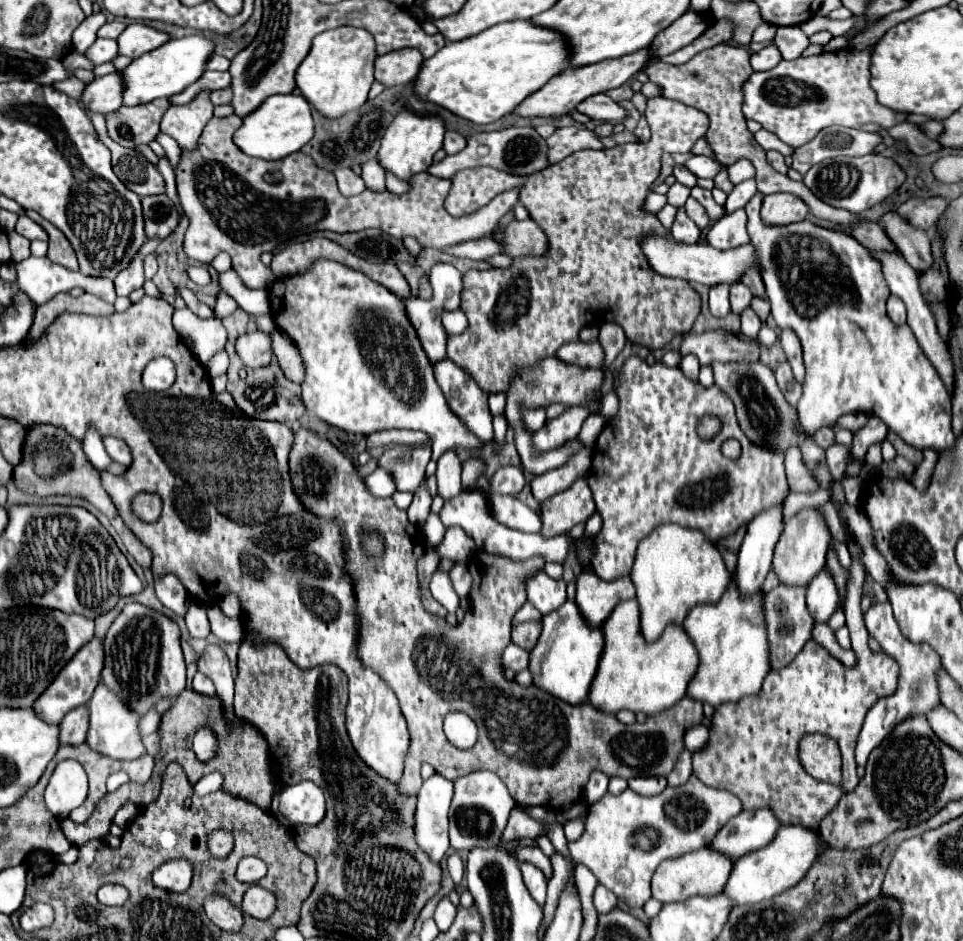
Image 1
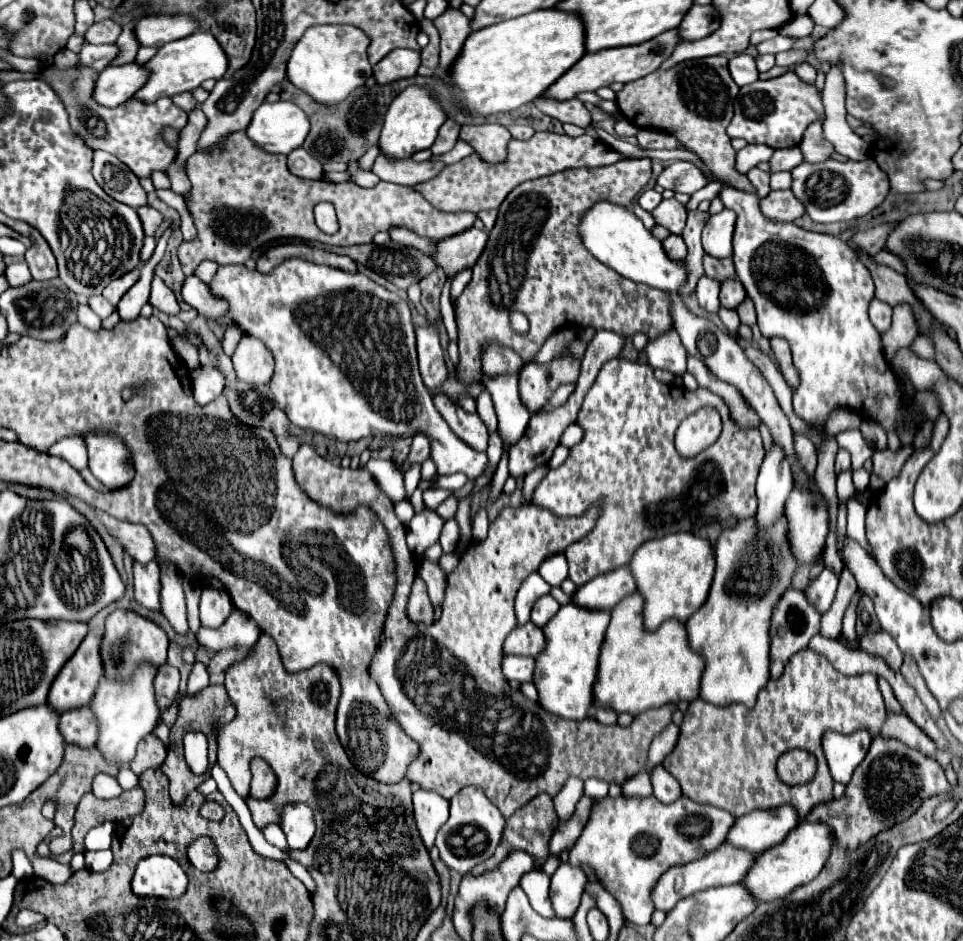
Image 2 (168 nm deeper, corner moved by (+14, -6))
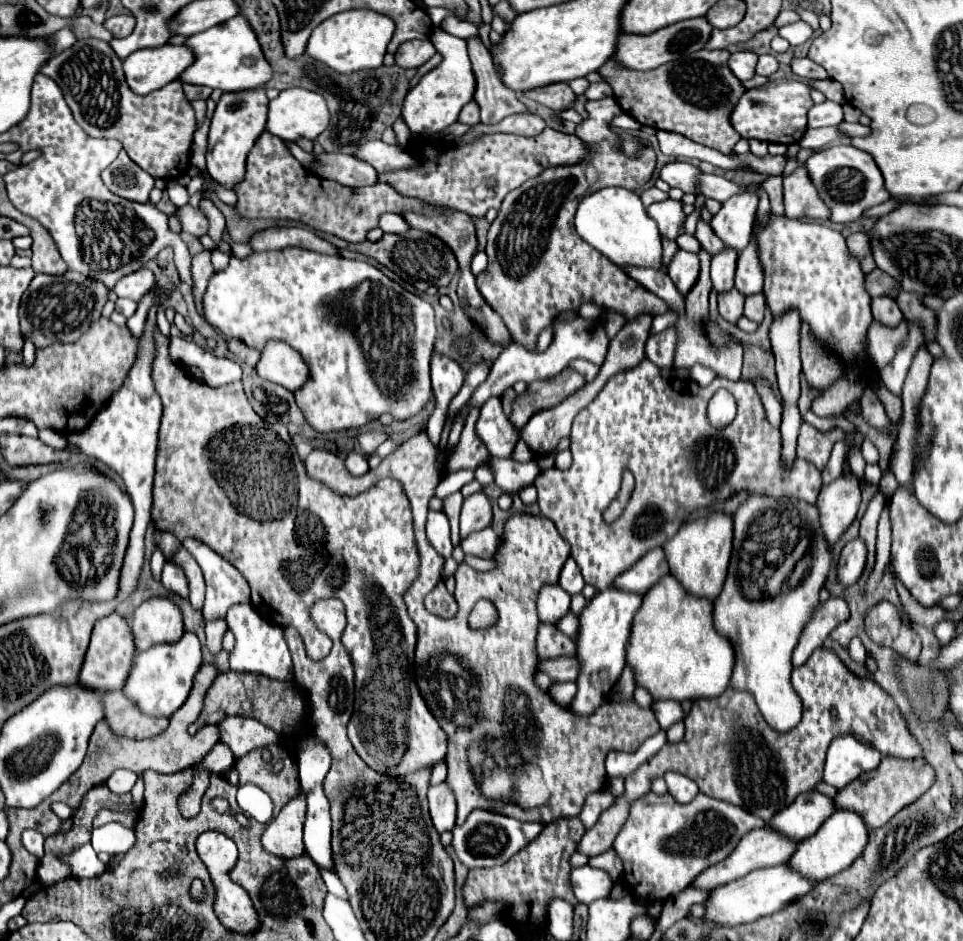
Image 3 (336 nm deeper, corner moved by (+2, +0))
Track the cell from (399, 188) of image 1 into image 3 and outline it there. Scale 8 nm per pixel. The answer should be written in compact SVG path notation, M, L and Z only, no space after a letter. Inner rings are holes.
M324 153L316 157L316 175L332 181L340 181L348 187L364 187L364 185L376 185L378 183L378 171L352 155L340 155L340 153Z

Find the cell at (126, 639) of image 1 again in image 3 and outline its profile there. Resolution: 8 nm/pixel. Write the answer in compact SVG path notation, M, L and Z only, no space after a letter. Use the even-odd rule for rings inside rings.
M148 599L132 617L132 637L138 651L156 643L176 643L184 635L180 609L168 599Z

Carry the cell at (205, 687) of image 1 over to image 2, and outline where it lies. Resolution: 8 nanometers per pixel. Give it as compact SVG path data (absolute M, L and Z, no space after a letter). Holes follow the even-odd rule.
M196 661L194 663L194 669L192 669L192 673L190 673L190 677L188 677L188 695L194 695L194 693L198 693L198 691L202 691L204 687L208 687L208 671L206 671L206 665L204 663L200 663L200 661Z

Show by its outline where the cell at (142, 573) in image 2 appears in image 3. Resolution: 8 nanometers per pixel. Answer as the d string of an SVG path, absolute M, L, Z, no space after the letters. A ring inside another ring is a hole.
M156 549L156 551L154 551L154 555L152 555L152 561L150 561L150 569L152 569L152 577L154 577L156 581L160 581L160 573L162 573L162 567L164 567L164 561L166 561L166 557L162 555L162 551L160 551L160 549Z

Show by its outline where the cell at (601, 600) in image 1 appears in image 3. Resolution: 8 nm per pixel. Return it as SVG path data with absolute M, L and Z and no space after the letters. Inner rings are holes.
M652 549L640 561L636 561L626 573L620 573L612 587L626 589L636 595L644 595L652 585L656 585L664 575L668 575L668 563L664 551Z

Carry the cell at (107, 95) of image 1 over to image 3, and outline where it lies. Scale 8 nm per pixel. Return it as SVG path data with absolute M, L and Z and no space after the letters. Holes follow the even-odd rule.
M184 45L138 49L124 59L126 83L136 95L148 95L150 91L178 79L192 59L192 51Z

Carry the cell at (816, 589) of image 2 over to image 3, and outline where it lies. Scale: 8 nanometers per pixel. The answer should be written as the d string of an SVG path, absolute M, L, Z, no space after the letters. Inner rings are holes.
M854 539L850 543L844 545L842 553L840 553L840 559L838 559L838 567L836 567L836 575L838 575L838 581L842 585L854 585L864 569L864 563L866 563L866 547L860 539Z

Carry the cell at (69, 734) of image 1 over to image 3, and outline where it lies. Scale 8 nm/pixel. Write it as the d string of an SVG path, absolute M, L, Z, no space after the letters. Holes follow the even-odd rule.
M122 691L104 693L102 705L104 705L104 721L108 723L110 731L118 737L128 739L152 737L162 733L169 723L167 718L144 717L136 707L132 707L132 701L128 701Z

